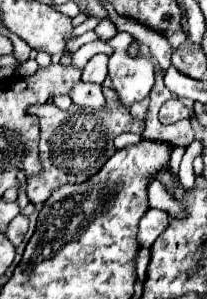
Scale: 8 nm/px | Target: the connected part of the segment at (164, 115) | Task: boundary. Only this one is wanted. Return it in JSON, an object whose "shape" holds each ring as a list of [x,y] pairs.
{"shape":[[[179,98],[167,100],[167,102],[161,106],[161,110],[159,110],[159,120],[161,120],[163,124],[173,124],[173,122],[177,122],[177,120],[181,120],[181,118],[189,118],[189,116],[191,116],[189,110],[183,106],[183,102],[181,102]]]}

